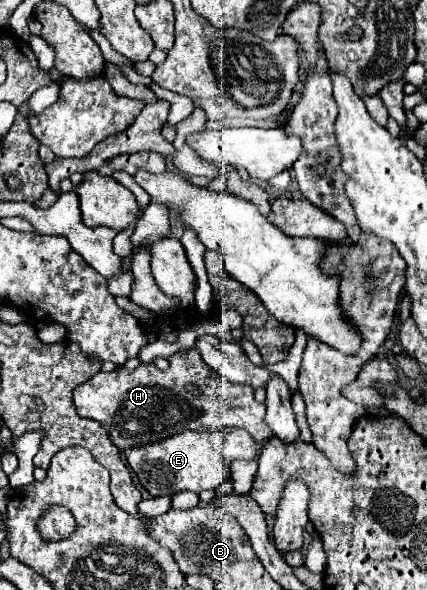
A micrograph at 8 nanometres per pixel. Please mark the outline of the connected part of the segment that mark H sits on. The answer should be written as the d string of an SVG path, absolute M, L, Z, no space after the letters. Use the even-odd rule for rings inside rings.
M196 349L174 353L168 361L170 367L166 371L156 369L154 363L144 363L138 369L118 367L112 373L100 371L90 381L76 387L74 403L78 415L98 421L120 449L154 443L186 429L212 433L224 427L242 427L256 443L266 443L272 437L272 431L268 431L268 425L264 423L266 405L254 399L252 387L220 379L220 375L202 361ZM188 383L200 387L200 399L184 391L184 385Z

